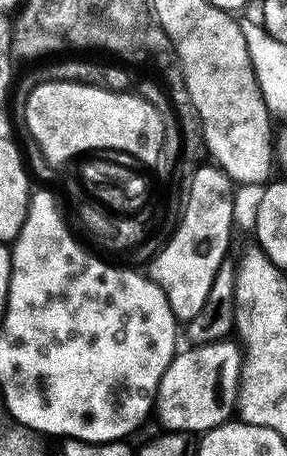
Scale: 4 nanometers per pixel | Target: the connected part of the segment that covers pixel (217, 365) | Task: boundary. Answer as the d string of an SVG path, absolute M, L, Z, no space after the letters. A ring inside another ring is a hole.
M236 342L203 343L178 350L171 365L167 365L167 373L159 381L159 389L155 400L155 413L161 417L165 431L183 431L186 433L204 433L213 427L226 422L236 412L237 397L241 393L241 363L243 351Z

